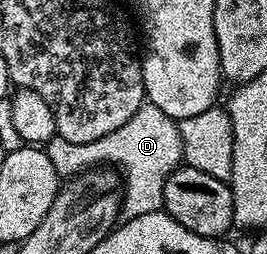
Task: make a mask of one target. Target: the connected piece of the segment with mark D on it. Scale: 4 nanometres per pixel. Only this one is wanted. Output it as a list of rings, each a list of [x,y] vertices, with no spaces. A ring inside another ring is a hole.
[[[148,104],[141,106],[139,112],[123,124],[123,128],[115,128],[115,132],[107,132],[107,136],[99,136],[99,140],[91,140],[91,144],[71,144],[71,140],[56,137],[44,143],[43,149],[51,164],[55,164],[57,175],[65,180],[106,164],[116,168],[123,183],[120,191],[122,219],[147,216],[147,212],[162,209],[165,205],[163,188],[183,162],[178,119]]]

